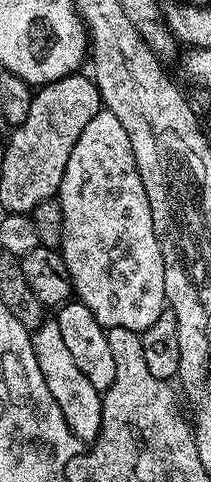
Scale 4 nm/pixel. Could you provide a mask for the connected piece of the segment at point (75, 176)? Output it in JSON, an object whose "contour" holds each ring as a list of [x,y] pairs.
{"contour":[[[101,111],[89,120],[65,166],[57,200],[63,216],[63,238],[59,249],[69,267],[72,294],[108,330],[125,327],[142,335],[157,320],[167,305],[165,295],[165,259],[161,259],[161,247],[153,231],[153,215],[149,211],[149,195],[145,195],[145,183],[137,171],[133,147],[121,119],[117,115]]]}

